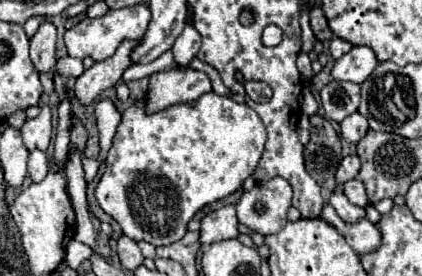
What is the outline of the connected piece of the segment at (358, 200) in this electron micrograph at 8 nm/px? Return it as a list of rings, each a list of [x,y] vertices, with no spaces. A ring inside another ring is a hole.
[[[353,178],[353,180],[345,182],[345,184],[343,184],[343,192],[345,192],[345,196],[347,196],[353,204],[357,204],[357,206],[367,206],[365,186],[363,186],[363,182],[361,182],[359,178]]]

